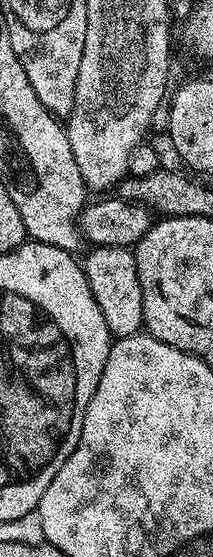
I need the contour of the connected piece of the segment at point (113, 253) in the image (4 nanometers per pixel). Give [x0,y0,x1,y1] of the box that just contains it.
[82,244,144,338]

